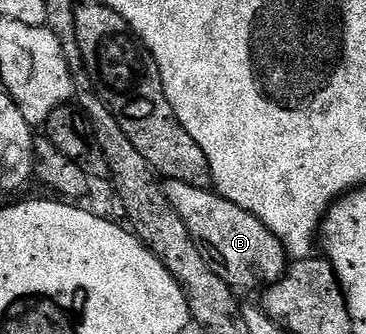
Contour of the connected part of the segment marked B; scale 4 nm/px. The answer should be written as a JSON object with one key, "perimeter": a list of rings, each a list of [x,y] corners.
{"perimeter":[[[168,179],[162,183],[164,193],[176,209],[184,229],[198,243],[200,253],[210,262],[210,268],[229,287],[265,289],[286,274],[288,256],[284,244],[248,209],[240,209],[217,190],[188,185],[183,179]]]}

